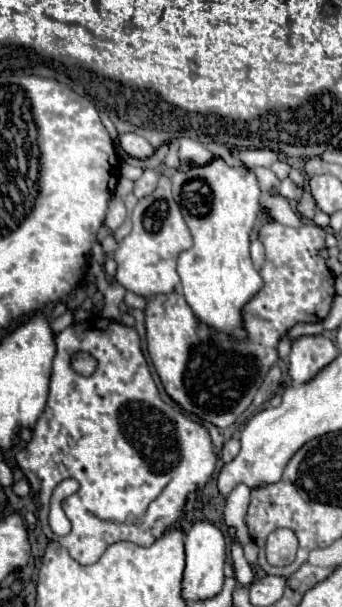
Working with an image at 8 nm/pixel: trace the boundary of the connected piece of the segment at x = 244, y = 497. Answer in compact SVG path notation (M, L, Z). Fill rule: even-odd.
M236 486L232 494L226 498L226 508L224 508L224 520L226 526L234 528L234 542L240 546L246 546L250 542L250 534L246 528L246 510L250 502L250 488L248 486Z

